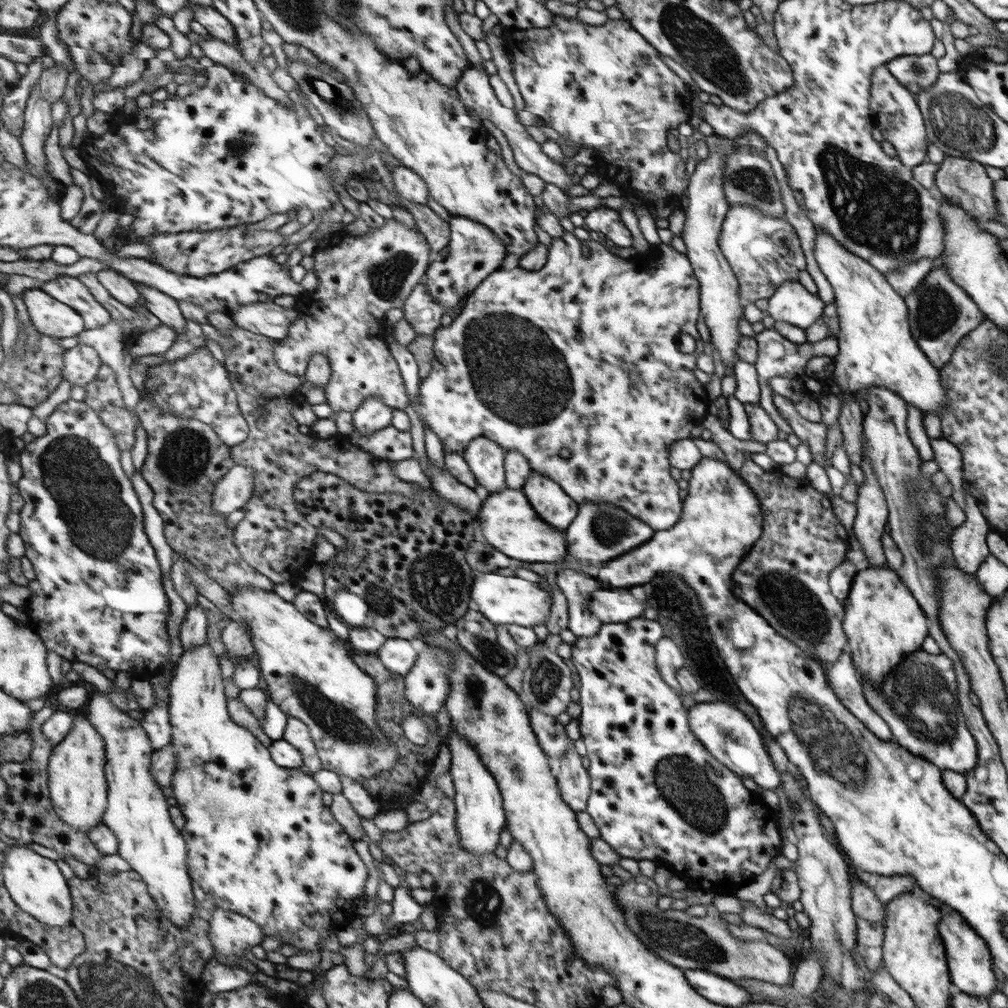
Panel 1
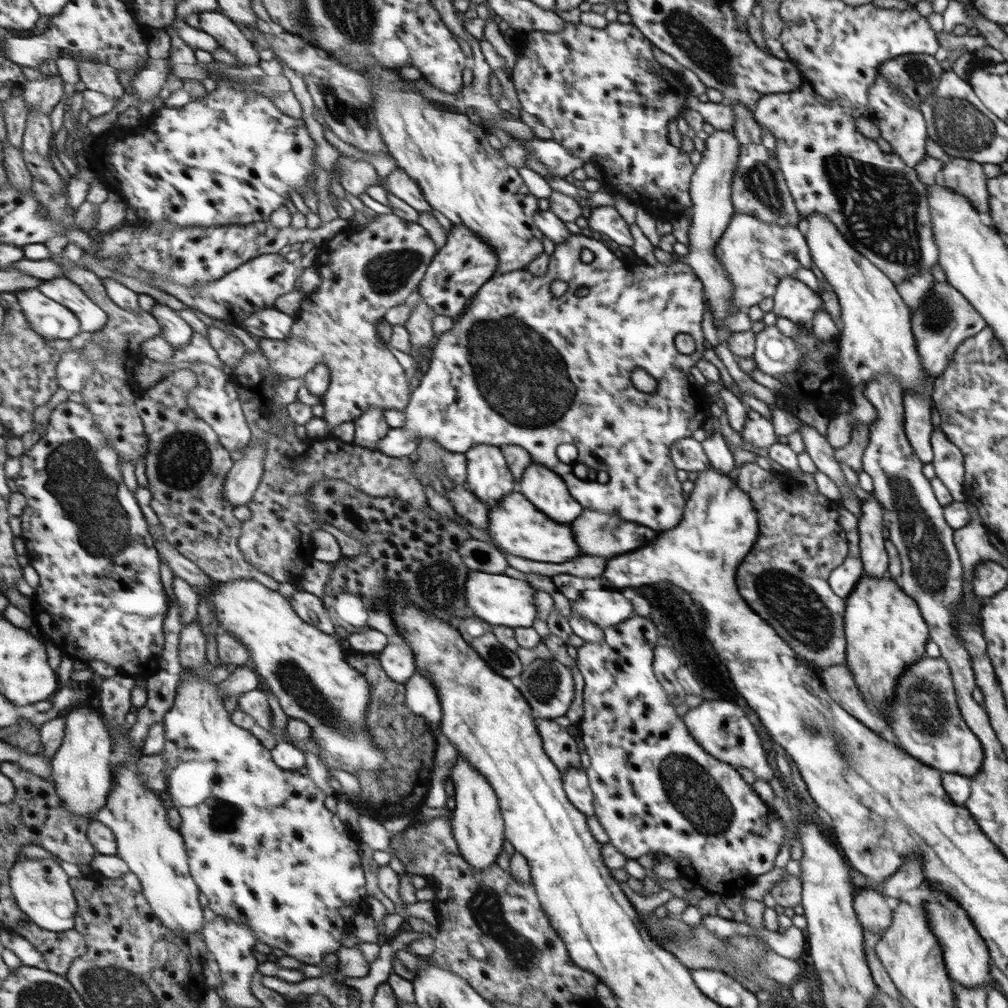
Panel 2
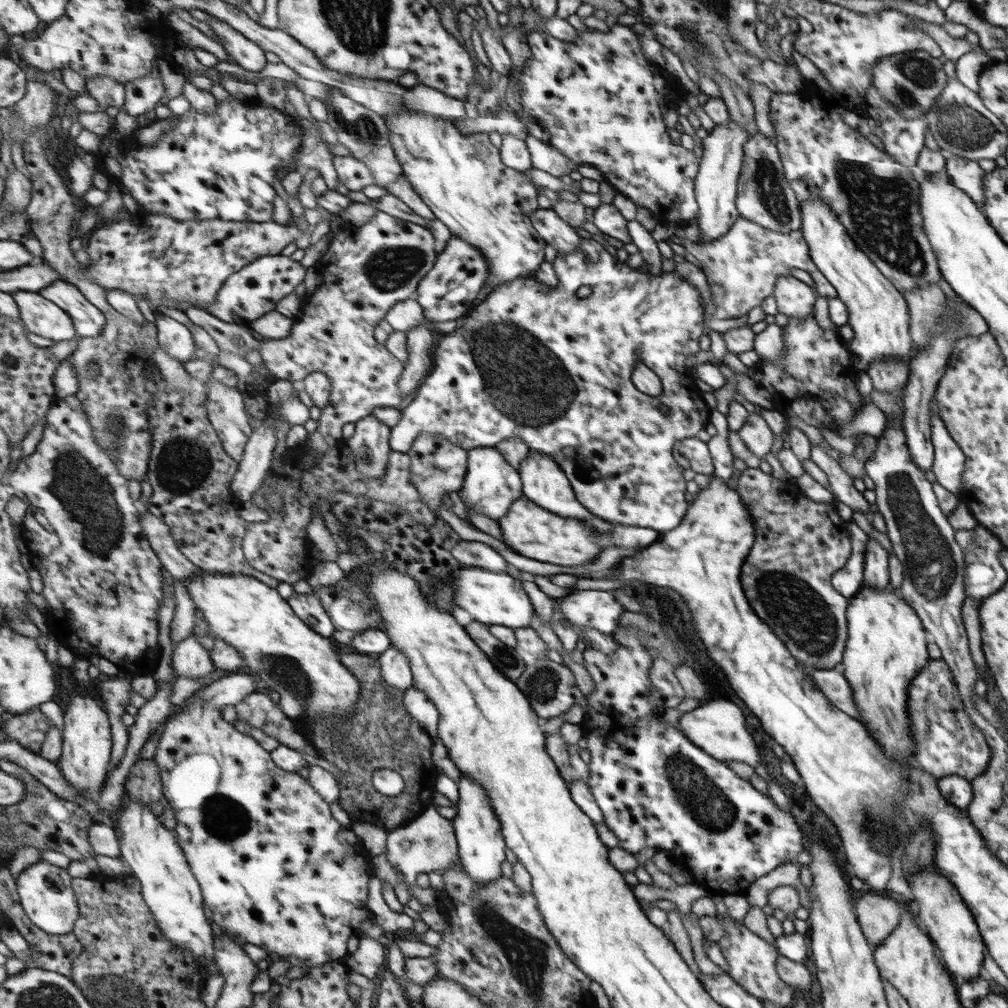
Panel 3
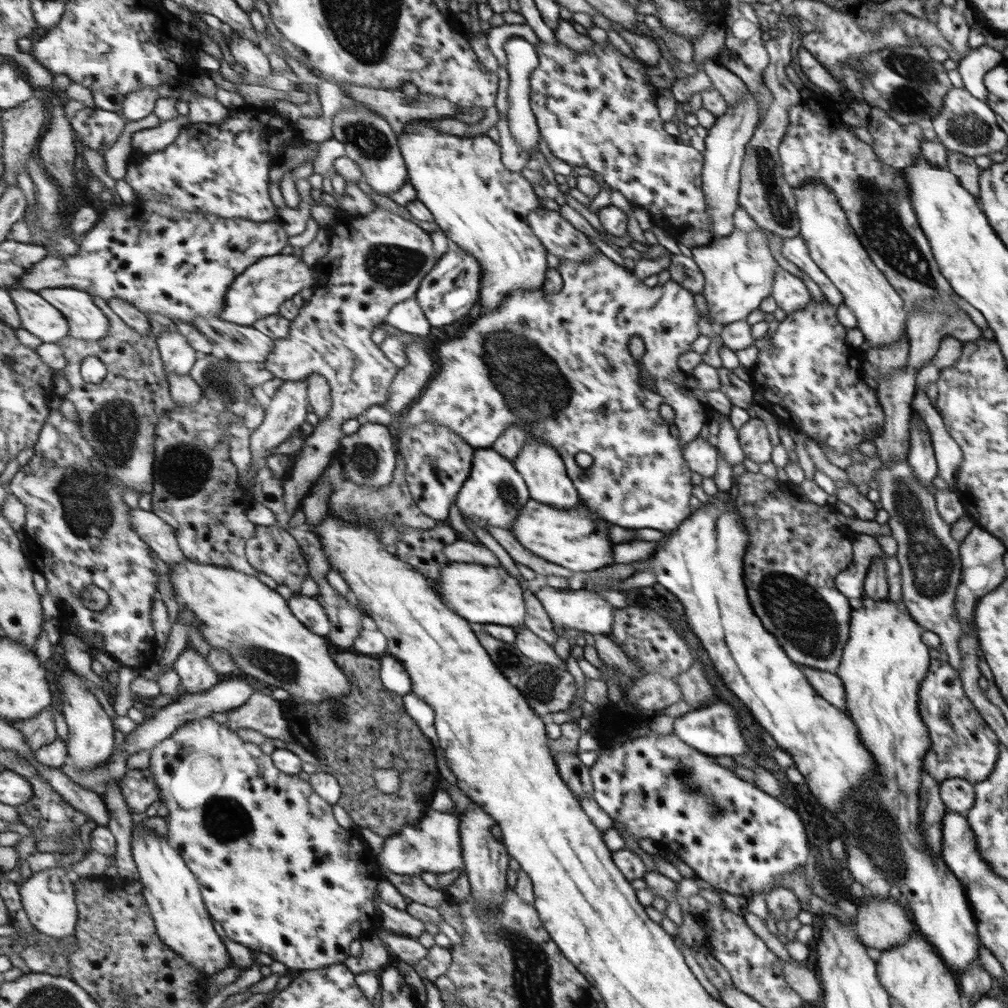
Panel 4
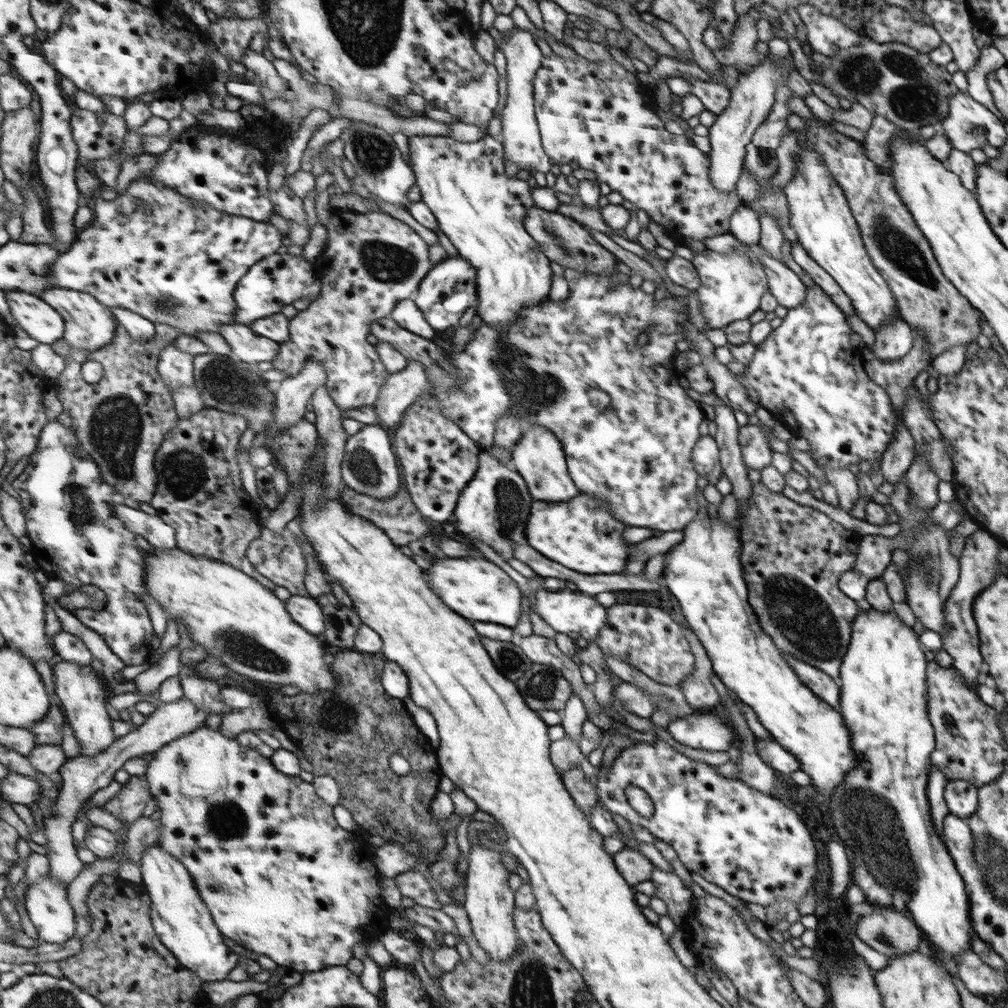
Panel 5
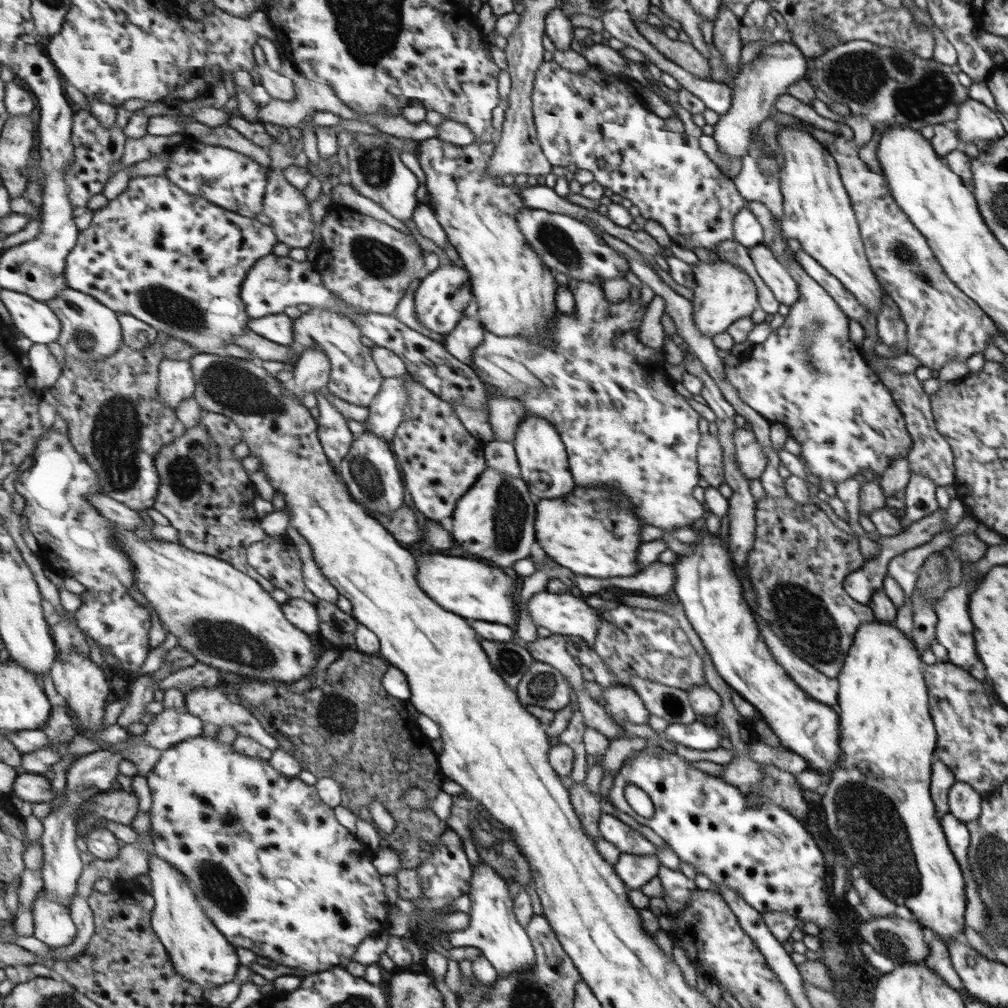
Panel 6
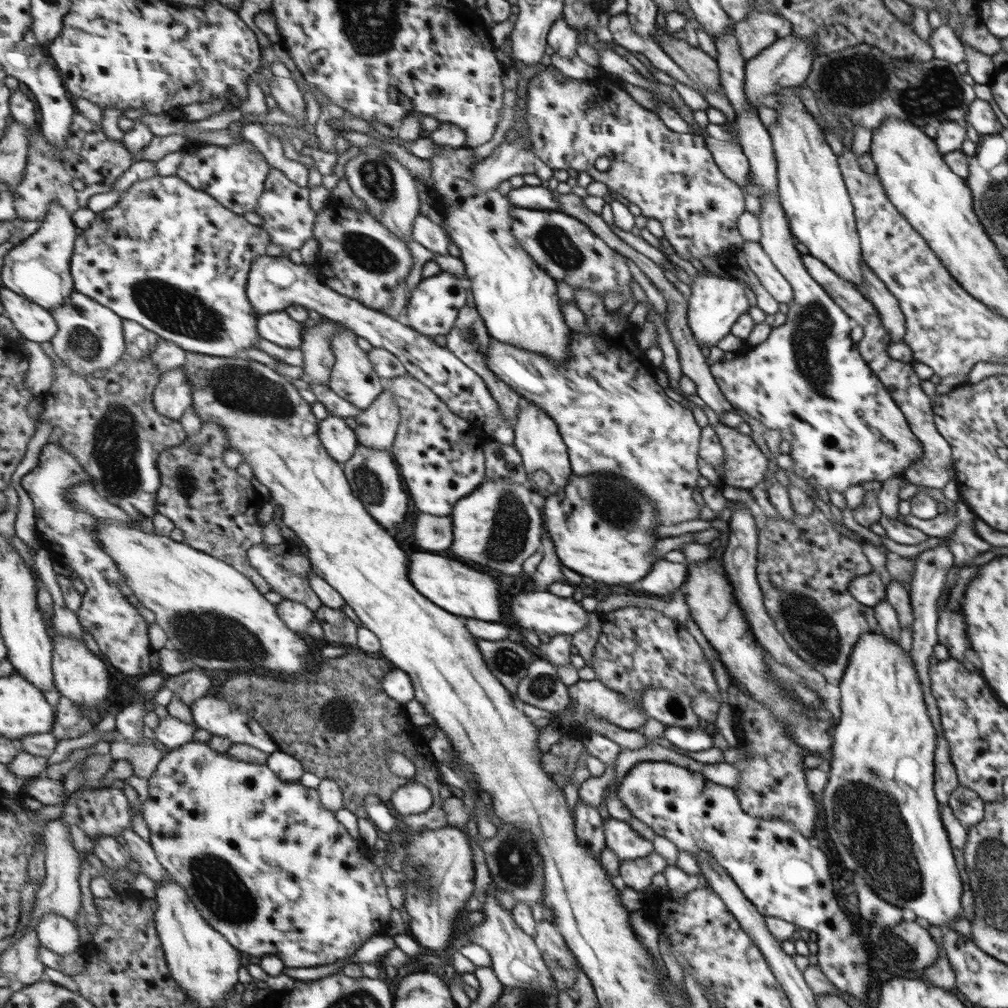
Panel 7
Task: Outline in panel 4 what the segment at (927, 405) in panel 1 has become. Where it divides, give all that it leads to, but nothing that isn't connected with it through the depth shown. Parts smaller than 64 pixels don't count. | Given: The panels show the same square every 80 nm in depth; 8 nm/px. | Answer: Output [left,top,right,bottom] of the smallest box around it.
[792,181,908,354]

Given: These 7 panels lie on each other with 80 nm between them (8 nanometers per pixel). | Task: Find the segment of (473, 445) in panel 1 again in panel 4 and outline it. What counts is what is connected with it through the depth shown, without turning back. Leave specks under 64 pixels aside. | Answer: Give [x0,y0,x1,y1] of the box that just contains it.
[456,448,529,532]

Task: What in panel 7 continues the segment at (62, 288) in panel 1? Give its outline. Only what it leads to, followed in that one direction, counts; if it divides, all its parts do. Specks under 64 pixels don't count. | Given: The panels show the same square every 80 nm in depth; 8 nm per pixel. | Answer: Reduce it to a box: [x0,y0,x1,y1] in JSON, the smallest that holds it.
[51,290,127,374]

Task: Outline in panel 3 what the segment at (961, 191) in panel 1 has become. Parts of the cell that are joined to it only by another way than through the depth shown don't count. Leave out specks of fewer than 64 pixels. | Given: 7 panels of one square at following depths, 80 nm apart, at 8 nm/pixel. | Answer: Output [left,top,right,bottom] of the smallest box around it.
[943,155,985,208]

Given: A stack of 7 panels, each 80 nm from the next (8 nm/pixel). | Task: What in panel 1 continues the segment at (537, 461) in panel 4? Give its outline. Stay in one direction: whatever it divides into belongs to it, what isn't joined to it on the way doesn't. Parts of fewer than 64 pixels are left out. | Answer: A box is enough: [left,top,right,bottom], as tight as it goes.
[522,473,578,532]

